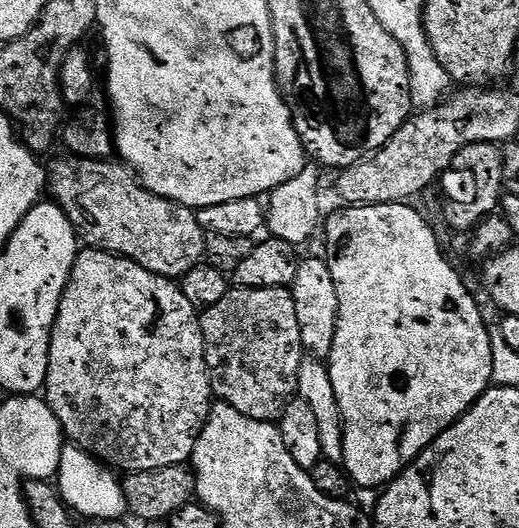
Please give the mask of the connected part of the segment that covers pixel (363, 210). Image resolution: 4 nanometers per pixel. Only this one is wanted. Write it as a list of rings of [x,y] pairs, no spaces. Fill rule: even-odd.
[[[409,202],[404,203],[385,203],[384,205],[368,205],[360,207],[357,205],[346,205],[336,212],[330,218],[327,218],[324,223],[324,231],[326,227],[326,252],[324,258],[326,263],[332,269],[332,281],[336,281],[336,297],[338,298],[338,320],[336,321],[336,331],[334,340],[328,356],[328,366],[330,369],[330,380],[332,381],[332,389],[336,391],[336,401],[340,405],[340,413],[342,414],[342,428],[344,429],[344,449],[342,450],[341,466],[350,474],[350,479],[358,487],[378,487],[377,489],[385,488],[387,483],[391,483],[393,479],[399,475],[409,463],[417,457],[425,447],[436,438],[437,435],[444,429],[448,429],[456,420],[468,410],[486,391],[487,387],[491,386],[490,378],[492,377],[492,341],[490,340],[490,327],[488,323],[482,320],[482,311],[478,308],[476,300],[470,296],[470,291],[466,288],[464,280],[458,276],[458,271],[452,264],[446,260],[446,255],[442,252],[442,247],[438,244],[438,239],[434,236],[432,228],[426,224],[426,219],[417,211],[416,208],[410,207]]]

